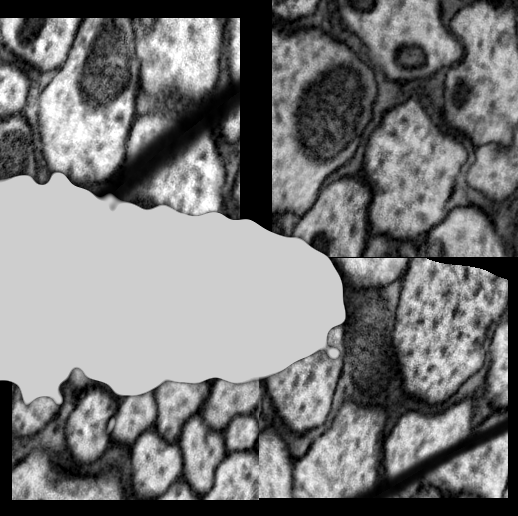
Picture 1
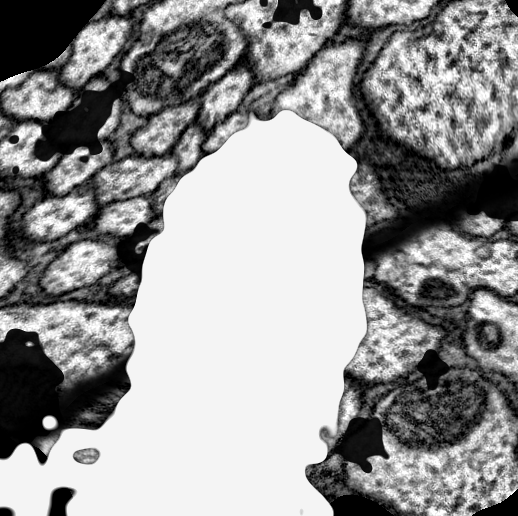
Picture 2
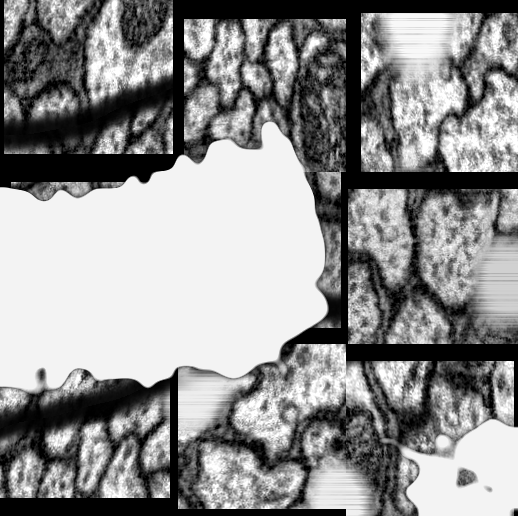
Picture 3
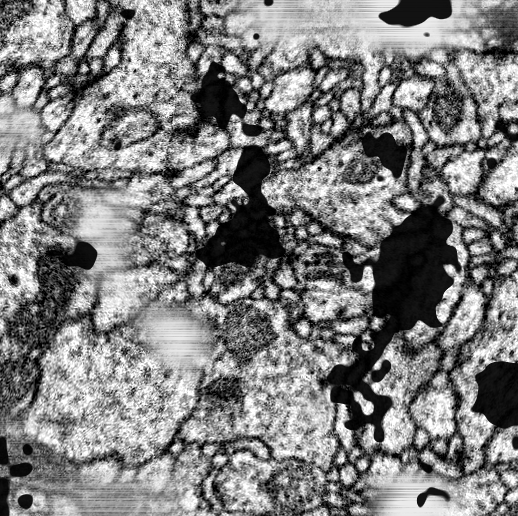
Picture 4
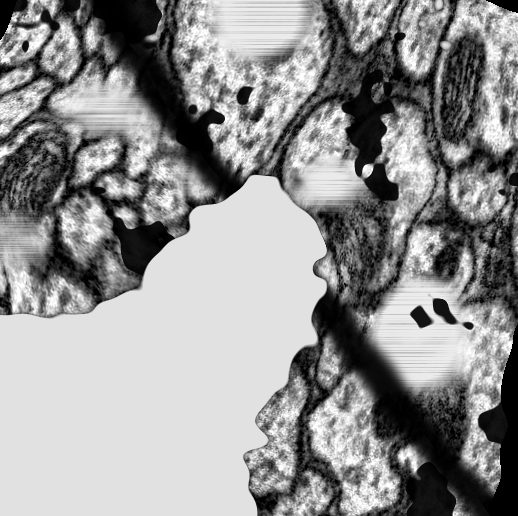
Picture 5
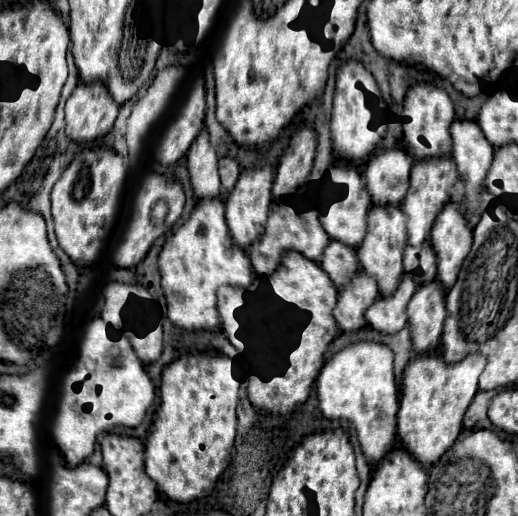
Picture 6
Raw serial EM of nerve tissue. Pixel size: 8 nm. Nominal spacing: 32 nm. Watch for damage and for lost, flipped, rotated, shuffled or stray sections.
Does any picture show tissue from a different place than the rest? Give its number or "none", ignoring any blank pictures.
4

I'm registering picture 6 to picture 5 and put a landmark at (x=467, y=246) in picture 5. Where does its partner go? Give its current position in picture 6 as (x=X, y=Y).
(x=72, y=163)

